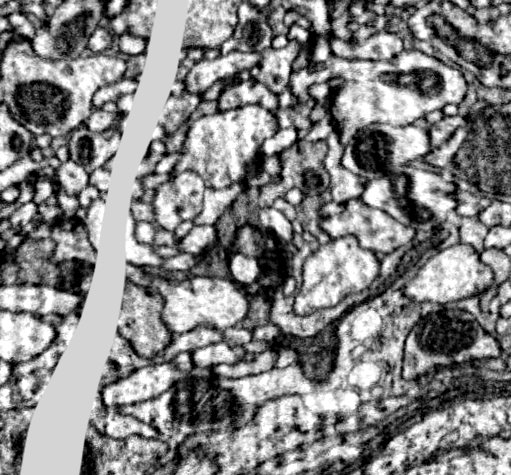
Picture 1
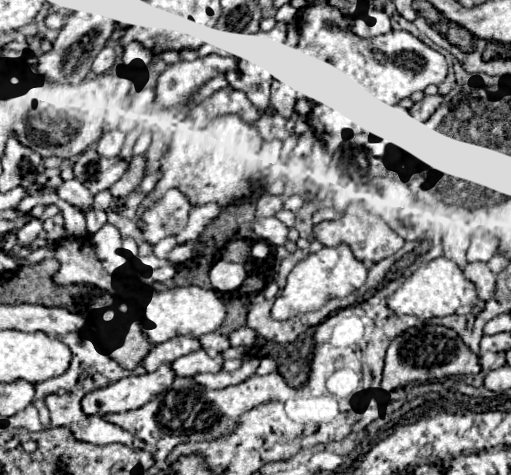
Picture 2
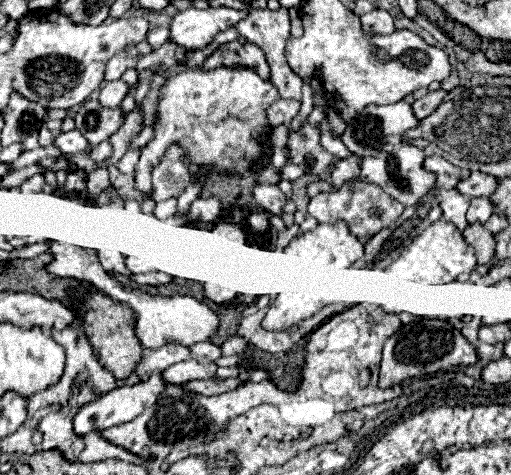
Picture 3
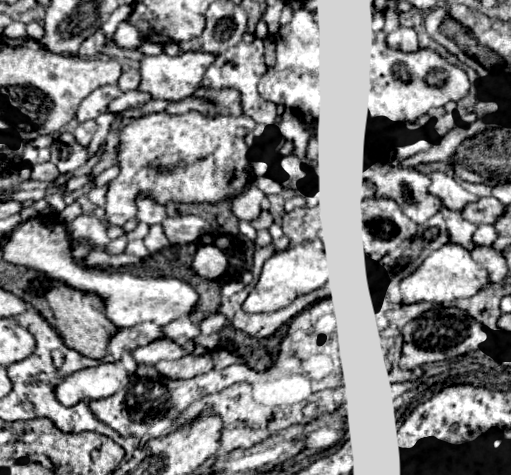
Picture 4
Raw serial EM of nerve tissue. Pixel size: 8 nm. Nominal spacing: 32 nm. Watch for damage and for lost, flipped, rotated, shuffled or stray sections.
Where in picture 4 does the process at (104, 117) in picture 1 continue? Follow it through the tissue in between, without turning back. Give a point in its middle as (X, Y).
(85, 133)

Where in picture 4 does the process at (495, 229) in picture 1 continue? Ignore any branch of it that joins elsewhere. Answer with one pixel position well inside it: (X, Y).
(486, 235)

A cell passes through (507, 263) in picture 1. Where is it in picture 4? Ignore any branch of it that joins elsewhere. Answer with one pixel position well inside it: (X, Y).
(497, 266)

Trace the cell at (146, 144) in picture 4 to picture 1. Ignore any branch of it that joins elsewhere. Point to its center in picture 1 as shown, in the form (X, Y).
(222, 149)

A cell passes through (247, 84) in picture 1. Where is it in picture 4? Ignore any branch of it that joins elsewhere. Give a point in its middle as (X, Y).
(211, 102)

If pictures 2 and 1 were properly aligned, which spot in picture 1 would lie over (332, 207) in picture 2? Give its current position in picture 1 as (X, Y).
(332, 200)

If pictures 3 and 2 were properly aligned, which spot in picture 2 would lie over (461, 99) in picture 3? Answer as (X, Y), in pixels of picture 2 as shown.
(457, 104)

